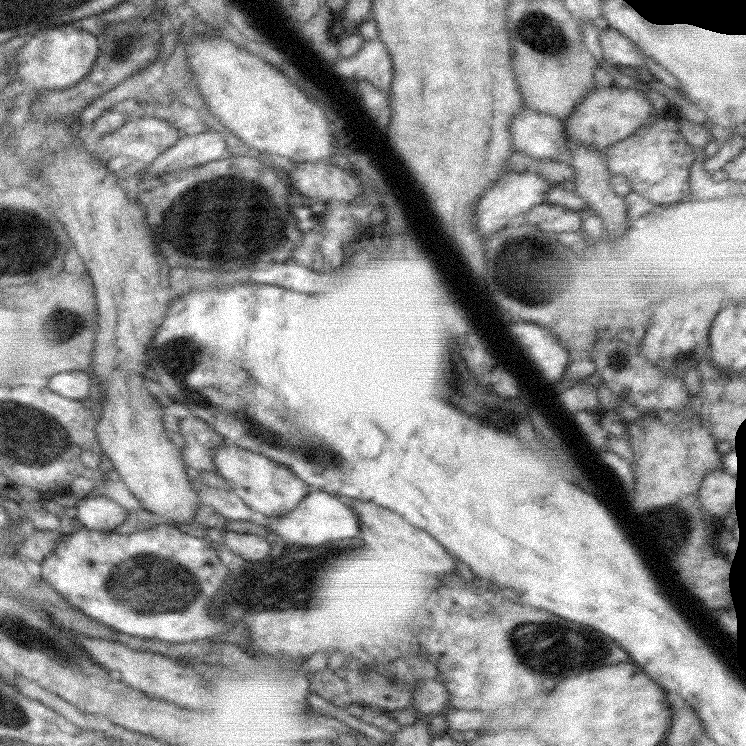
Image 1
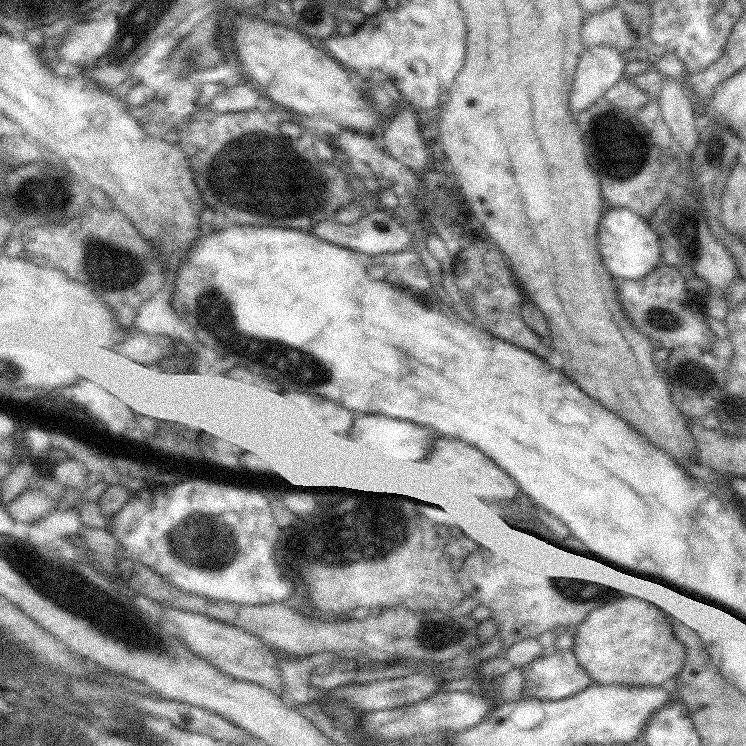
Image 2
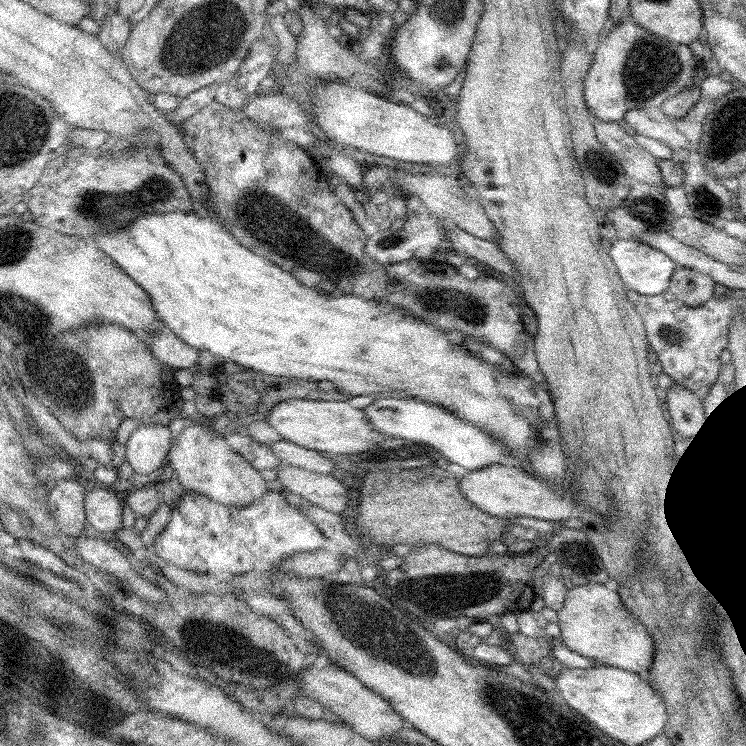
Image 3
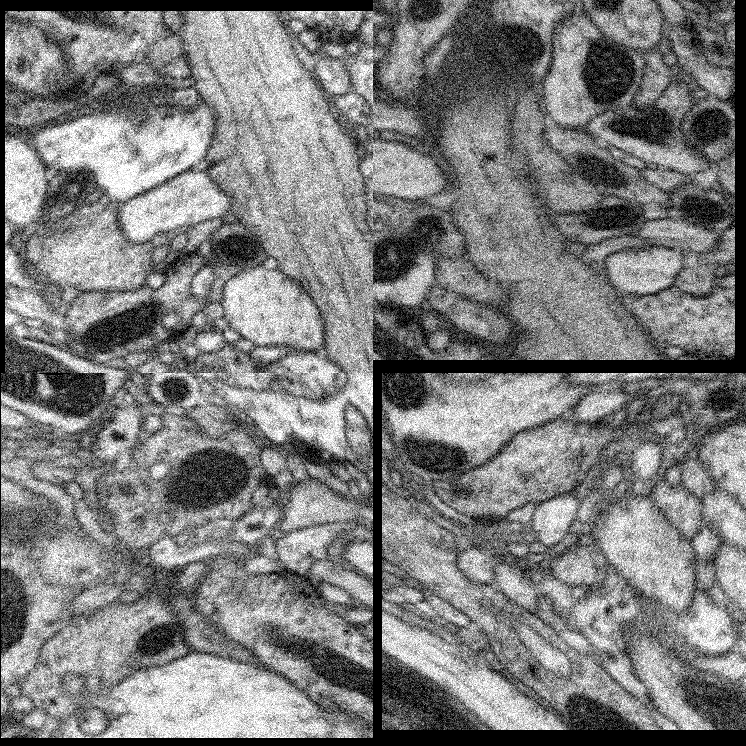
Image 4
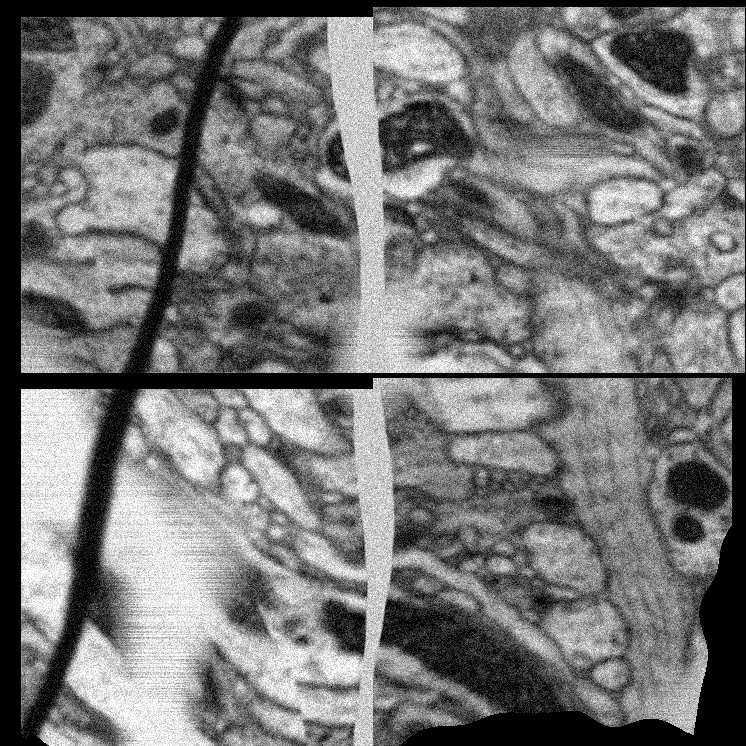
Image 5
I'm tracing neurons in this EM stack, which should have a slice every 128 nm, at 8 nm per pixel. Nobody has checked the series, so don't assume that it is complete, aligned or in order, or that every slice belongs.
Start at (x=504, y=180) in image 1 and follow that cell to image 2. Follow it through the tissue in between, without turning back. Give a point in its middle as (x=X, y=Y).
(x=600, y=69)

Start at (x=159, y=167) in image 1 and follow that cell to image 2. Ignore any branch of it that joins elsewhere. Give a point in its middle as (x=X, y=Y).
(x=239, y=98)

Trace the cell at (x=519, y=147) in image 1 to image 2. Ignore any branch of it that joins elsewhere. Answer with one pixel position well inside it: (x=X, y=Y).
(x=607, y=27)

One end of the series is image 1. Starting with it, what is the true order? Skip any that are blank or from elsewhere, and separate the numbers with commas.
1, 2, 3, 4, 5

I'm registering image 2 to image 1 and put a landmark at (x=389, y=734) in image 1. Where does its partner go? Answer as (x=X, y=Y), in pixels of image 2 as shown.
(x=432, y=688)

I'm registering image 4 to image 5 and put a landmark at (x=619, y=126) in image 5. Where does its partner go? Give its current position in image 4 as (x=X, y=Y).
(x=635, y=194)

